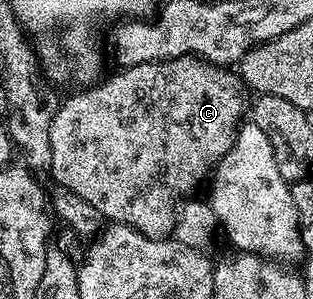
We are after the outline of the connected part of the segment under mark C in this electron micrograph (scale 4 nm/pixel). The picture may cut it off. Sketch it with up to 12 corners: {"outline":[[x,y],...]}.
{"outline":[[166,58],[61,99],[52,178],[149,238],[232,148],[233,69]]}

